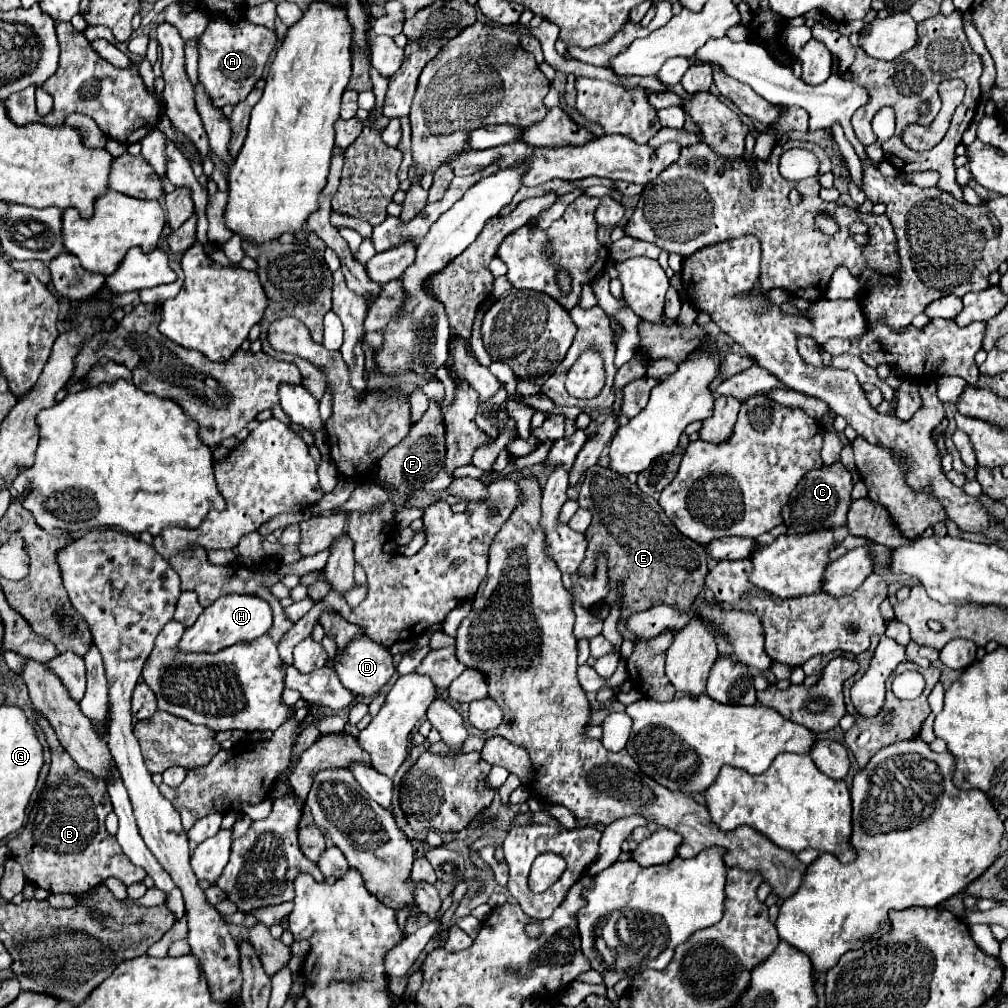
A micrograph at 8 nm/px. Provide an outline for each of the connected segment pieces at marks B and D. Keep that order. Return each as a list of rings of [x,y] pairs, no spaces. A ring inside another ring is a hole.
[[[34,709],[34,717],[36,717],[36,723],[44,729],[46,743],[50,747],[50,761],[52,763],[50,763],[50,775],[48,775],[48,779],[46,779],[30,815],[28,815],[28,823],[22,827],[18,837],[8,841],[12,857],[22,865],[22,871],[28,877],[28,881],[36,883],[40,889],[48,889],[50,893],[72,893],[72,895],[84,893],[84,891],[104,883],[108,877],[118,877],[126,885],[142,881],[146,877],[146,873],[142,869],[138,869],[136,865],[132,865],[132,861],[128,861],[128,857],[124,857],[116,837],[110,835],[104,827],[106,815],[112,811],[104,781],[92,777],[88,771],[80,769],[74,763],[74,759],[64,751],[60,741],[54,739],[56,733],[52,731],[48,719],[40,711]]]
[[[356,635],[346,647],[344,651],[336,655],[336,663],[332,667],[336,671],[336,675],[340,677],[340,681],[354,693],[358,693],[360,697],[372,697],[376,695],[392,677],[394,673],[394,663],[392,663],[392,655],[388,649],[384,649],[382,645],[376,645],[370,637],[366,635]]]

